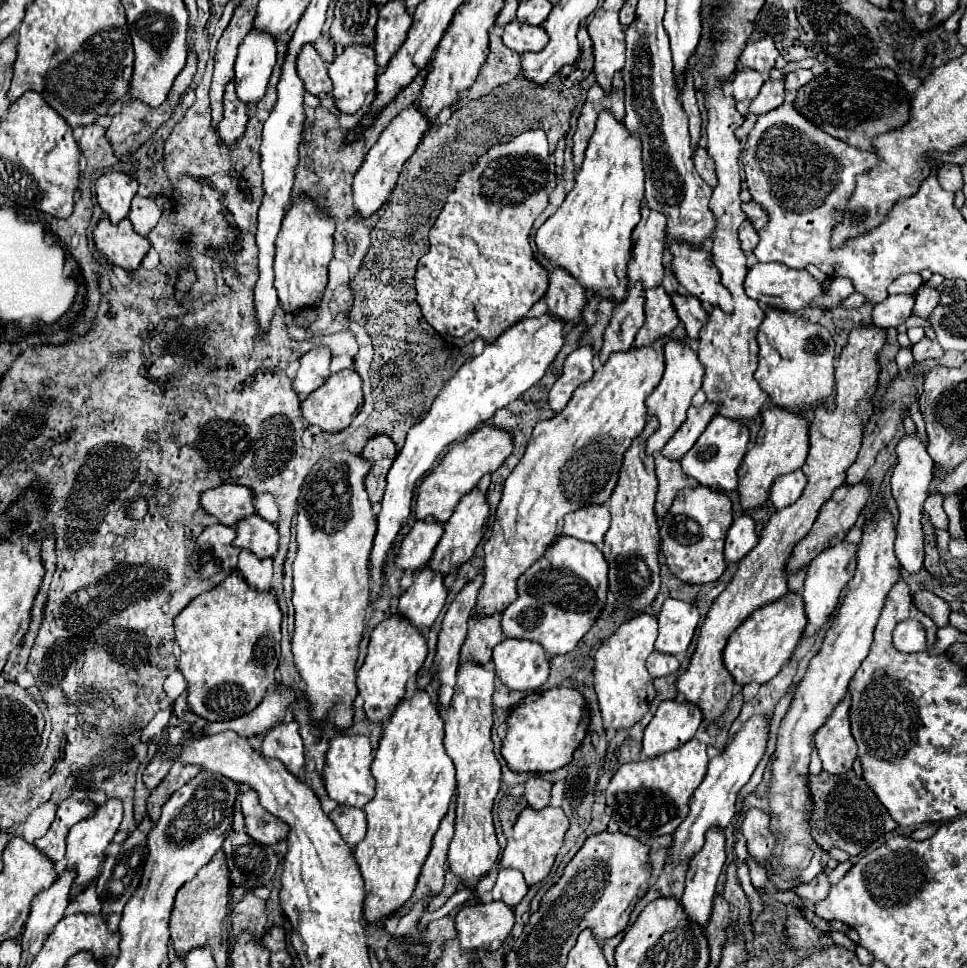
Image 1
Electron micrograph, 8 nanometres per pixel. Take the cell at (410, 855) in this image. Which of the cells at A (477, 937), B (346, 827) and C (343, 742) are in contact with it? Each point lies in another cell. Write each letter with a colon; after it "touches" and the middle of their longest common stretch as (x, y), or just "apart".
A: apart
B: touches (366, 828)
C: touches (373, 778)

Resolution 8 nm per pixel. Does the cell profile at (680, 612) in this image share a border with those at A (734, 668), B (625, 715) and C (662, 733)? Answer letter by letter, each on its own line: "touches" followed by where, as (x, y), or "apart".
A: apart
B: touches (658, 630)
C: apart

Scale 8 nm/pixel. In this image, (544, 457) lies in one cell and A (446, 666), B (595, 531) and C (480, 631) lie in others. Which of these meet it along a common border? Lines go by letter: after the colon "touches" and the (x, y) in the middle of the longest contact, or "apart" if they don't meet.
A: touches (478, 592)
B: touches (578, 508)
C: touches (487, 614)

